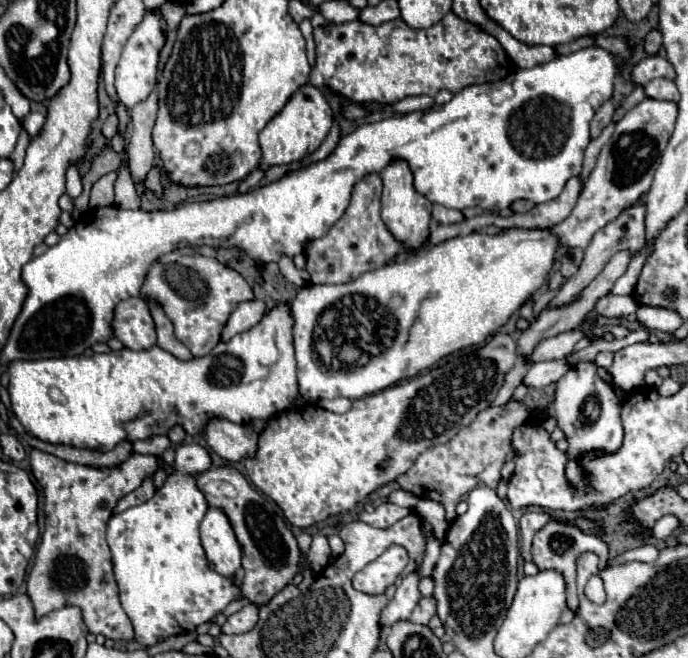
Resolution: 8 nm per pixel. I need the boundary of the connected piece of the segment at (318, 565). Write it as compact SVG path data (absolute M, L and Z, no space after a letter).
M317 534L313 536L313 544L311 544L311 550L305 554L307 560L311 562L311 568L319 574L325 566L327 566L327 558L331 554L331 548L329 548L329 542L325 536Z

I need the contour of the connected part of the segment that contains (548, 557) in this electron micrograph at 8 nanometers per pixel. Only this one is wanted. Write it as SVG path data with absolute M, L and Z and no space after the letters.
M549 522L545 528L541 528L537 534L535 534L535 540L533 540L533 562L537 564L539 570L557 570L559 574L563 574L565 578L565 584L567 584L567 608L569 610L577 610L579 602L577 602L577 592L575 592L575 558L581 554L581 552L595 552L601 560L601 568L607 566L607 554L609 554L609 548L607 544L601 540L601 538L591 538L591 536L585 536L581 530L573 528L573 526L567 526L567 524L561 524L561 522Z

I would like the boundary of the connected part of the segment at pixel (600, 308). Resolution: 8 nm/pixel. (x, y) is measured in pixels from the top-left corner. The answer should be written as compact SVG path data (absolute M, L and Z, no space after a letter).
M605 294L603 298L597 300L595 304L595 312L599 316L607 316L607 318L621 318L621 316L629 316L633 314L637 308L637 302L633 296L614 296L613 294Z

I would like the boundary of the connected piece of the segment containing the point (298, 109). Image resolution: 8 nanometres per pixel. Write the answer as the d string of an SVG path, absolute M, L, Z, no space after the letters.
M311 84L301 86L289 98L285 108L261 130L259 144L261 144L261 152L263 152L263 162L273 166L273 164L291 164L291 162L299 162L299 160L307 158L325 140L331 124L333 124L333 112L331 112L325 96L321 94L321 90L317 90Z

